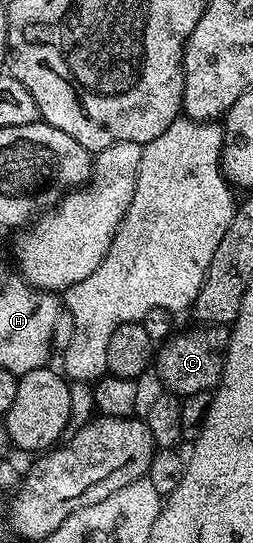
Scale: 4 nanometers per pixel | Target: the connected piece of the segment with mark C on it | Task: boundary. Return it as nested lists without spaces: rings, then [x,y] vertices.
[[[213,324],[196,328],[200,329],[188,329],[185,333],[173,332],[172,336],[159,346],[154,357],[154,369],[155,372],[160,372],[160,377],[164,380],[163,388],[181,398],[215,390],[224,370],[224,354],[228,352],[227,328]]]

